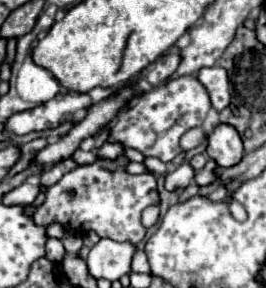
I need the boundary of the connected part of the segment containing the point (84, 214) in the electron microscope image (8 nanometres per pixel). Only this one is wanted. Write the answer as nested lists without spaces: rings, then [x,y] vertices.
[[[126,158],[98,160],[90,166],[78,166],[62,176],[62,180],[46,190],[46,202],[36,210],[34,220],[40,226],[60,222],[66,230],[94,230],[100,238],[112,238],[116,242],[140,244],[146,236],[146,228],[140,224],[144,208],[160,200],[154,174],[132,176],[124,170]]]

